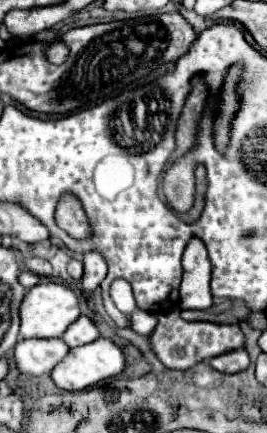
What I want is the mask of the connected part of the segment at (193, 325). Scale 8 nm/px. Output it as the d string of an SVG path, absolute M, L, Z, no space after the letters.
M180 308L162 312L158 324L150 334L150 348L158 360L170 370L188 370L198 362L232 352L234 348L246 348L244 332L236 324L210 324L210 322L186 322L180 318Z

